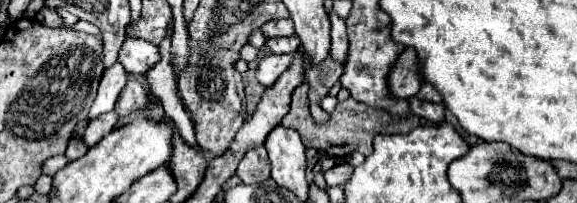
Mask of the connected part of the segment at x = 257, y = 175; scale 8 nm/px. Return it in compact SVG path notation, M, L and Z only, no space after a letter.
M255 147L247 151L247 155L241 159L237 167L237 175L245 185L253 185L253 183L261 183L263 179L269 179L265 147Z

